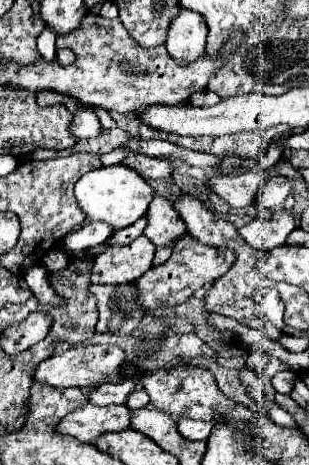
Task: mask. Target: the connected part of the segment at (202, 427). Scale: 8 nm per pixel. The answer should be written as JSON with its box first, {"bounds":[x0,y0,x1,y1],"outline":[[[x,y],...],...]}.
{"bounds":[178,419,212,441],"outline":[[[180,419],[178,421],[178,431],[182,437],[190,439],[190,441],[202,441],[208,439],[212,429],[210,421],[192,421],[192,419]]]}

